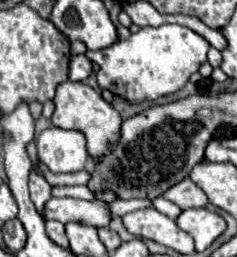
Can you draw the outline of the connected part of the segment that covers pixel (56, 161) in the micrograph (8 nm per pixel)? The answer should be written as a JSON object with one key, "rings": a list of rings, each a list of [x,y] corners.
{"rings":[[[50,127],[40,133],[36,147],[38,157],[52,173],[72,173],[86,167],[88,151],[84,151],[84,135],[80,135],[80,131]]]}

